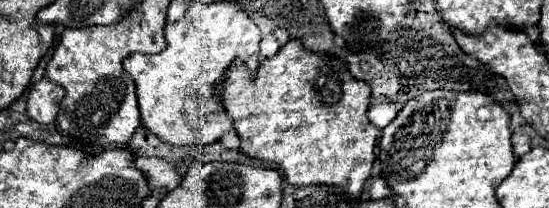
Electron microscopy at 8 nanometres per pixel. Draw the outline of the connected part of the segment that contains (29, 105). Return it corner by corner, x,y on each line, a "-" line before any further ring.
42,79
32,85
28,93
28,101
26,101
26,111
34,121
48,125
56,119
64,95
66,91
62,85

